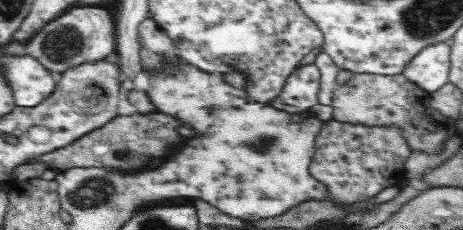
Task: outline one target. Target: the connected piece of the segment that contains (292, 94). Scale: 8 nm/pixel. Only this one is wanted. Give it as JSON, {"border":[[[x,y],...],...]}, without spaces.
{"border":[[[317,64],[295,68],[288,75],[277,99],[273,99],[275,103],[271,101],[270,105],[287,113],[303,113],[305,109],[317,105],[319,85],[321,85],[321,70]]]}

